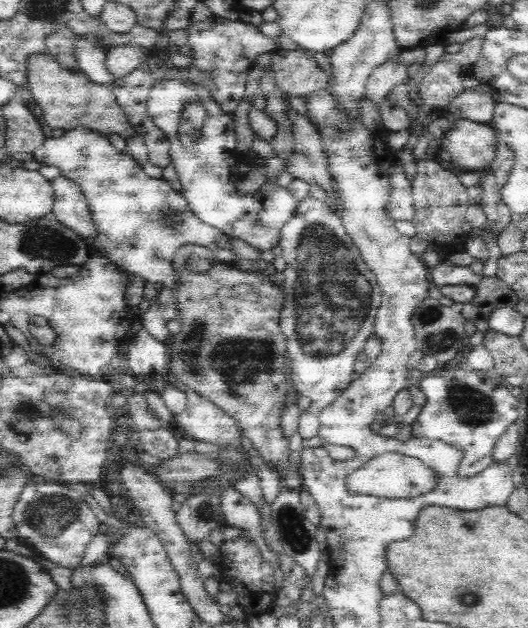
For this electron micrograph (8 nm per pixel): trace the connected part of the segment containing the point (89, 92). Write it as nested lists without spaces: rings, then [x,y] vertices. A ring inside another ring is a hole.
[[[68,29],[50,33],[44,41],[48,53],[36,53],[28,57],[28,89],[34,101],[42,107],[46,123],[52,129],[64,129],[64,131],[76,127],[88,127],[104,137],[108,135],[120,135],[124,139],[132,137],[138,131],[130,125],[124,109],[118,105],[114,97],[114,87],[96,85],[88,81],[88,77],[80,71],[74,57],[76,37],[78,35]]]

